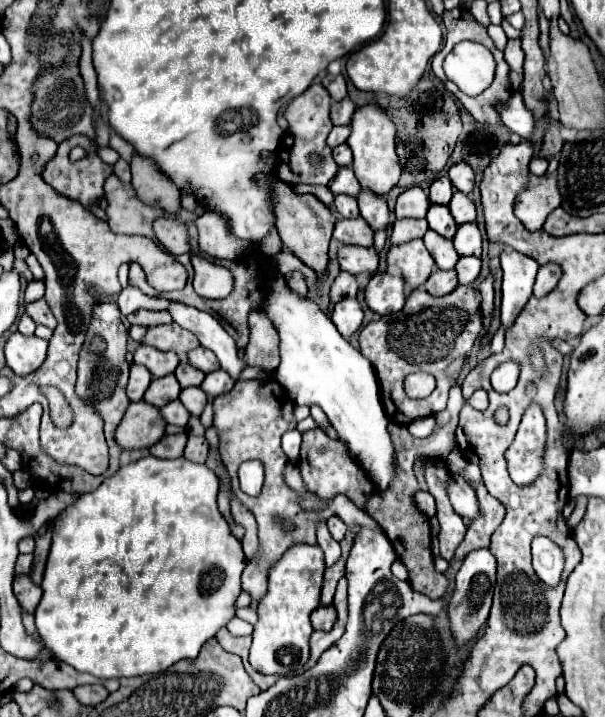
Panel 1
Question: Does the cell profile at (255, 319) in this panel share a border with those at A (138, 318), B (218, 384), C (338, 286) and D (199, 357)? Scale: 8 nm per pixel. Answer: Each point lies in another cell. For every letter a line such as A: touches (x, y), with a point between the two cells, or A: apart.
A: apart
B: apart
C: apart
D: apart

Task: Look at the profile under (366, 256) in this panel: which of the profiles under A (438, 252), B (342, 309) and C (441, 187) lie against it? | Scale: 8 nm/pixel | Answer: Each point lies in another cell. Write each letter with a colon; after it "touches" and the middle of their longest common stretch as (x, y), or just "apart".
A: apart
B: apart
C: apart

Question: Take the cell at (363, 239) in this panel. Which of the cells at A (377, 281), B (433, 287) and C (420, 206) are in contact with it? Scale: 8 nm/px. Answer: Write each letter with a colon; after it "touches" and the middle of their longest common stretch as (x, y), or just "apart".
A: apart
B: apart
C: apart

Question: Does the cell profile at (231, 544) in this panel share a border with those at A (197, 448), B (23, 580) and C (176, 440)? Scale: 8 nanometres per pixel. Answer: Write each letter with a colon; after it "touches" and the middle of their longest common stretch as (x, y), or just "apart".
A: touches (192, 461)
B: touches (40, 599)
C: touches (164, 458)

